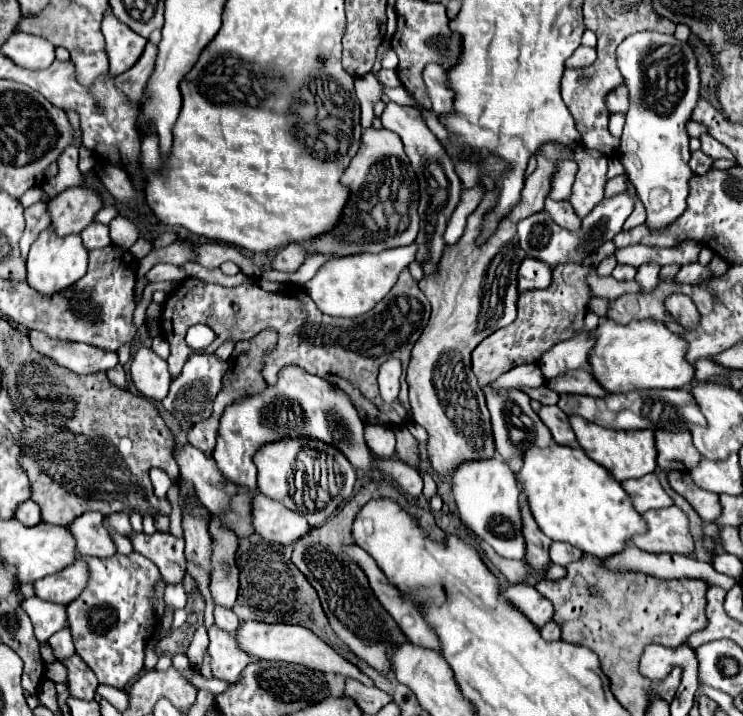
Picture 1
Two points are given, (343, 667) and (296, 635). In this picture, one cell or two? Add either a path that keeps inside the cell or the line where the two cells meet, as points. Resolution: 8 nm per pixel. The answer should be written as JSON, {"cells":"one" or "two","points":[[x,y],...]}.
{"cells":"one","points":[[317,660]]}

